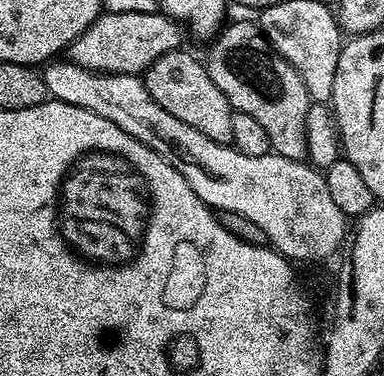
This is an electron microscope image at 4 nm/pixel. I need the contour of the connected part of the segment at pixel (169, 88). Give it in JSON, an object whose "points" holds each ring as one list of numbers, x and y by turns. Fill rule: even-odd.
{"points":[[183,47,174,49,165,55,161,55,161,59,154,61,146,73,142,74,145,87,149,91,149,95,153,95,153,99,157,99,157,103,161,103,161,107,165,107,165,111,169,111,169,115,174,115,175,118,181,119,181,123,193,127,196,131,201,131,201,135,213,139,213,143,231,145,233,139,233,110,229,99,225,99,225,95,221,95,217,83,213,83,213,79,209,79,206,64,200,58,198,61,193,54,186,53,185,50,186,48]]}

